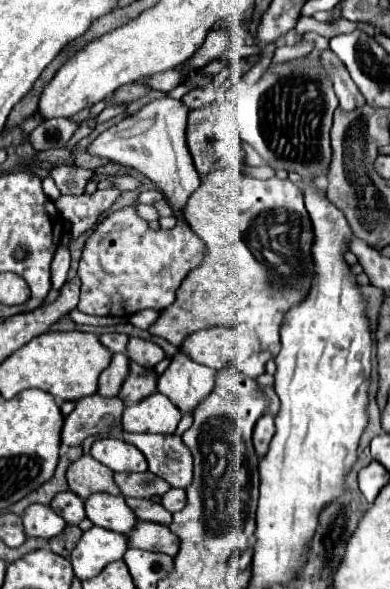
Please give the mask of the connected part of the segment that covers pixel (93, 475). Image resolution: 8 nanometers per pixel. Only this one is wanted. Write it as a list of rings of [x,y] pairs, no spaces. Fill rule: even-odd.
[[[82,455],[66,471],[70,491],[82,499],[88,499],[92,493],[120,495],[112,477],[114,473],[106,465],[94,461],[90,455]]]

